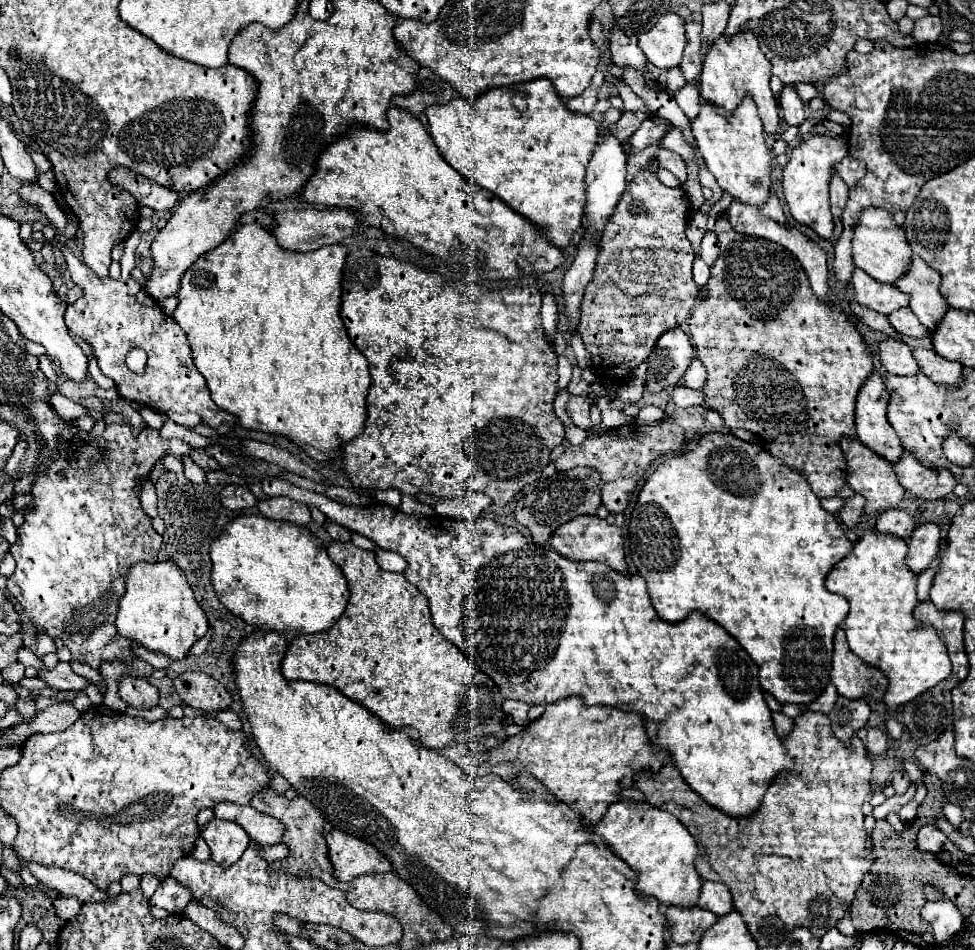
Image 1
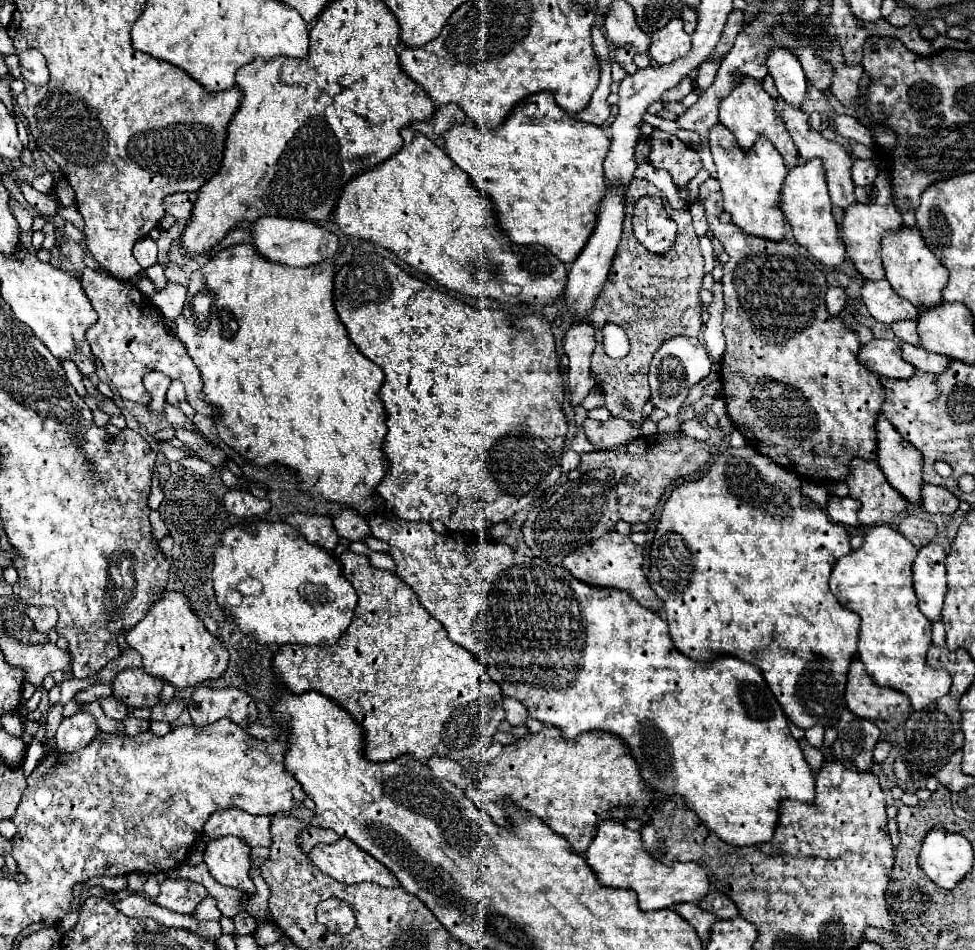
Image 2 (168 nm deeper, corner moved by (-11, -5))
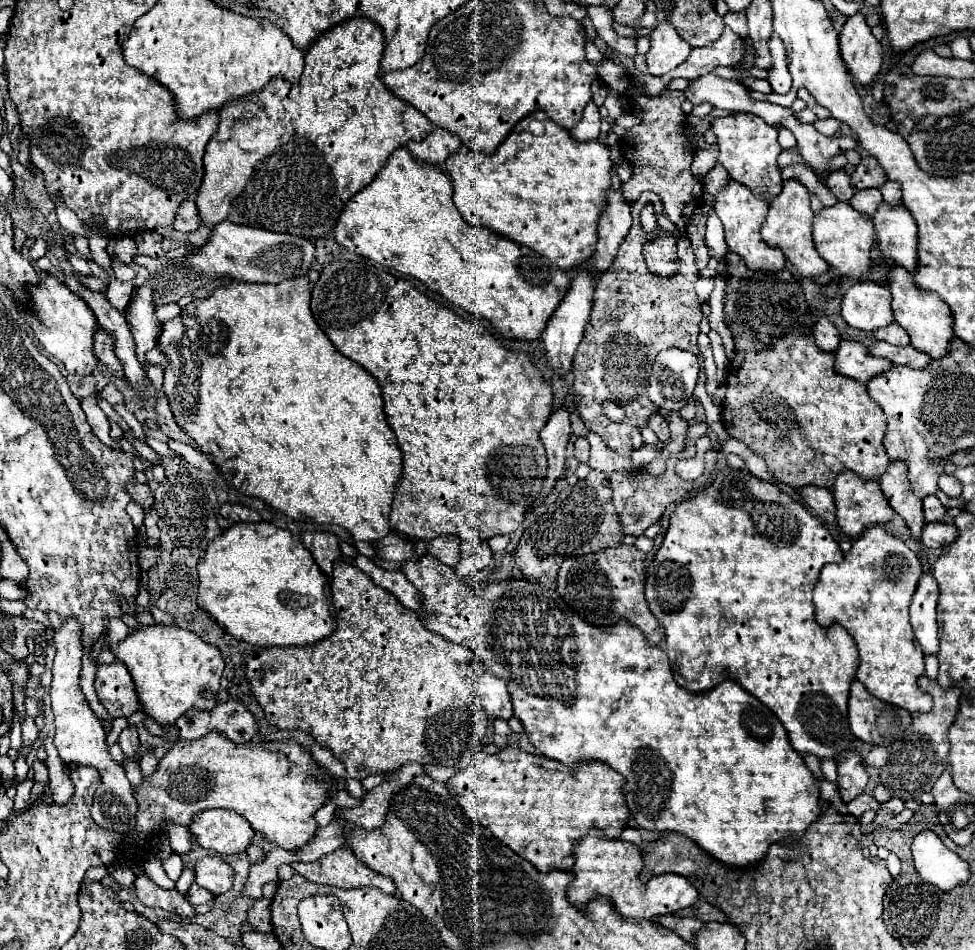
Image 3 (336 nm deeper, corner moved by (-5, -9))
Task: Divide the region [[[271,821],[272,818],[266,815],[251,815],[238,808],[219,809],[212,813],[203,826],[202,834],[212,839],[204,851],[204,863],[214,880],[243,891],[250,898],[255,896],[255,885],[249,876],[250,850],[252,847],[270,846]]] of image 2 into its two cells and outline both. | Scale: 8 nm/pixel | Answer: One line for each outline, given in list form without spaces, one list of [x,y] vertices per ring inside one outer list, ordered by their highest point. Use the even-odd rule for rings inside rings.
[[[238,808],[214,811],[203,826],[202,834],[217,840],[235,836],[248,847],[269,847],[272,818],[266,815],[251,815]]]
[[[235,836],[211,840],[204,851],[204,863],[218,883],[253,898],[256,889],[249,876],[251,849]]]

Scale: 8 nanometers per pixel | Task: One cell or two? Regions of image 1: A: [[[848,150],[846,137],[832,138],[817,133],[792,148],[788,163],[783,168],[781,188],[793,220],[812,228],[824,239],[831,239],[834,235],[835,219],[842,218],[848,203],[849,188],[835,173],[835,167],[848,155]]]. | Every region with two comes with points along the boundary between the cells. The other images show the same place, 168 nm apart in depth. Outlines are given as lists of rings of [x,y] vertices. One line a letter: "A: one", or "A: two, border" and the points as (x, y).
A: two, border (835, 173), (830, 179), (828, 188), (830, 211), (834, 219)

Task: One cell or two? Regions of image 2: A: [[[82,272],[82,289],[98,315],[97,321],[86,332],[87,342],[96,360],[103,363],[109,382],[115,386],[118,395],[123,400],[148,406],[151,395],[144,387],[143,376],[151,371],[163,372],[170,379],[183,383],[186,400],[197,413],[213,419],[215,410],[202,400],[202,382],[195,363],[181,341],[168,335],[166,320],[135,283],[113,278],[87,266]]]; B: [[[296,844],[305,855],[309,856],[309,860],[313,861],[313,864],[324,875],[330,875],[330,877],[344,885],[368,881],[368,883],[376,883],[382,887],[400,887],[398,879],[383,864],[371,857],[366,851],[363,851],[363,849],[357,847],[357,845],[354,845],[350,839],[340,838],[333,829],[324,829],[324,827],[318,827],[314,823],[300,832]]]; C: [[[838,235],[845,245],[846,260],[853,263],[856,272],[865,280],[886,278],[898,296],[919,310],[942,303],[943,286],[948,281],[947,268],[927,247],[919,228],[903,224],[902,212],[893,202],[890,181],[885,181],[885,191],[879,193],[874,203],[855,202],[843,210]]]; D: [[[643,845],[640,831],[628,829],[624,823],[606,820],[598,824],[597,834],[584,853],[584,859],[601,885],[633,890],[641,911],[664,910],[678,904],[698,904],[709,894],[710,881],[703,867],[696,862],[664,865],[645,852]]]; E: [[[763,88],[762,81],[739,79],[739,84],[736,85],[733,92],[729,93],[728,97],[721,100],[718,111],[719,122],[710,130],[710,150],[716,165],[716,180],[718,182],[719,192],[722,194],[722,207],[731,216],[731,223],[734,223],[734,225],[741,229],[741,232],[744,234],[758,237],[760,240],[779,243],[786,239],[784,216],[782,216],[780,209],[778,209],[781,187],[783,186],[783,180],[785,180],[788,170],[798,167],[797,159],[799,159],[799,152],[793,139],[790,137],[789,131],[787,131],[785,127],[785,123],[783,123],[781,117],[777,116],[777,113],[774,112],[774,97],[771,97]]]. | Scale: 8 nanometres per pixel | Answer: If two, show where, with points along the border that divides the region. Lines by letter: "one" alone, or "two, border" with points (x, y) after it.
A: one
B: two, border (340, 838), (333, 842), (318, 842), (308, 854)
C: two, border (902, 224), (895, 229), (885, 230), (879, 240), (880, 261), (885, 277)
D: one
E: two, border (718, 122), (732, 133), (736, 144), (744, 151), (751, 149), (763, 135), (788, 169)

